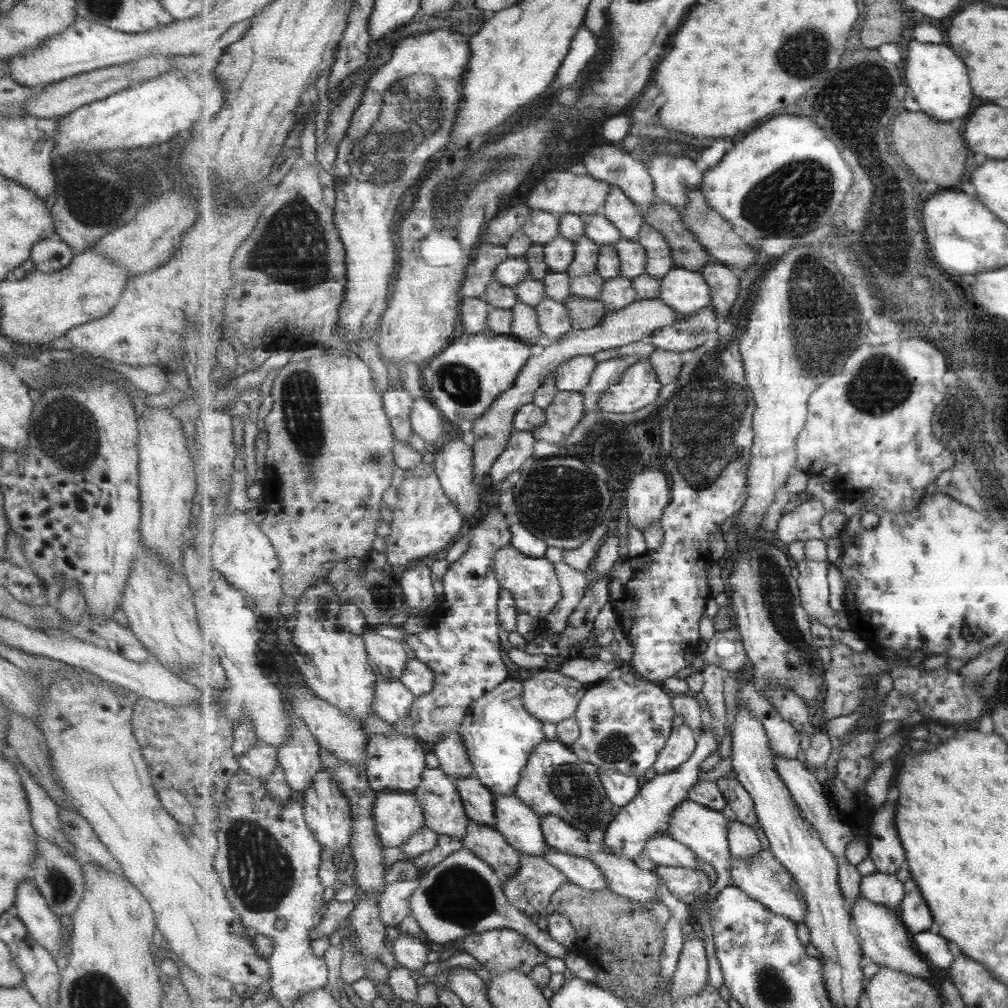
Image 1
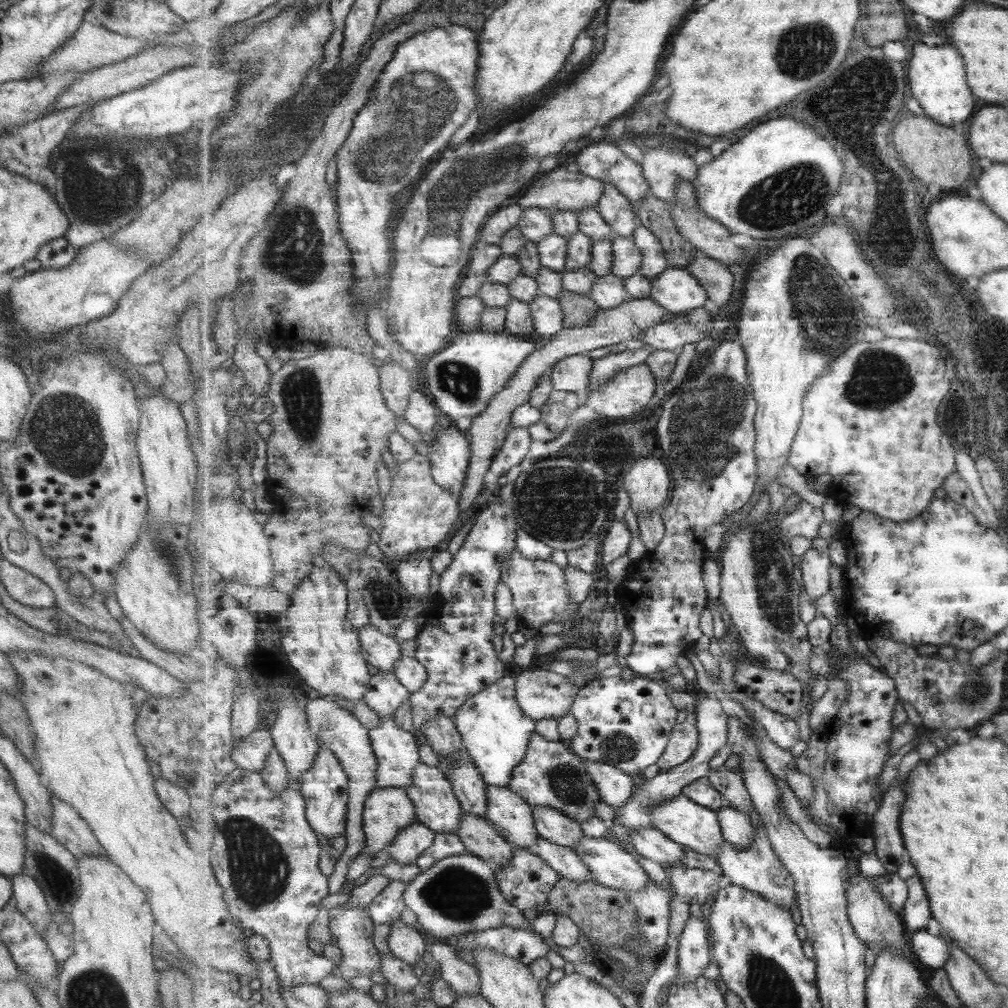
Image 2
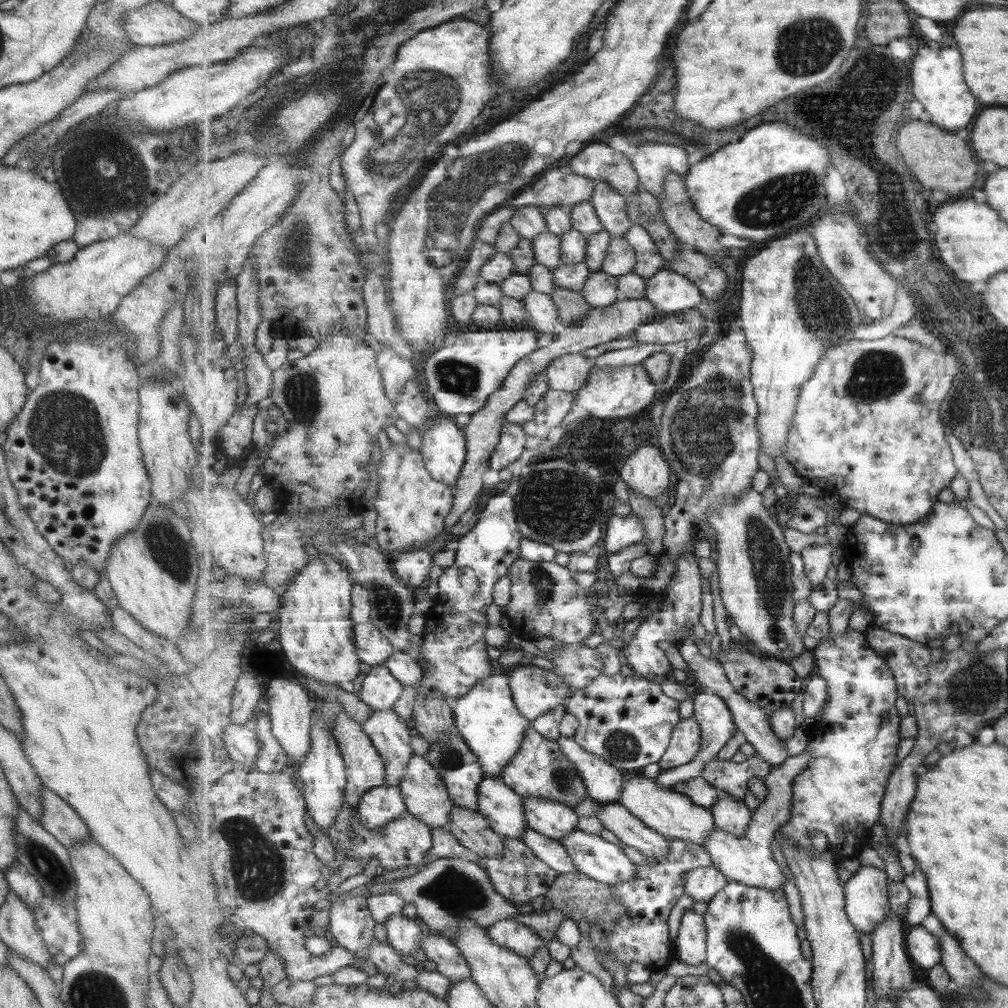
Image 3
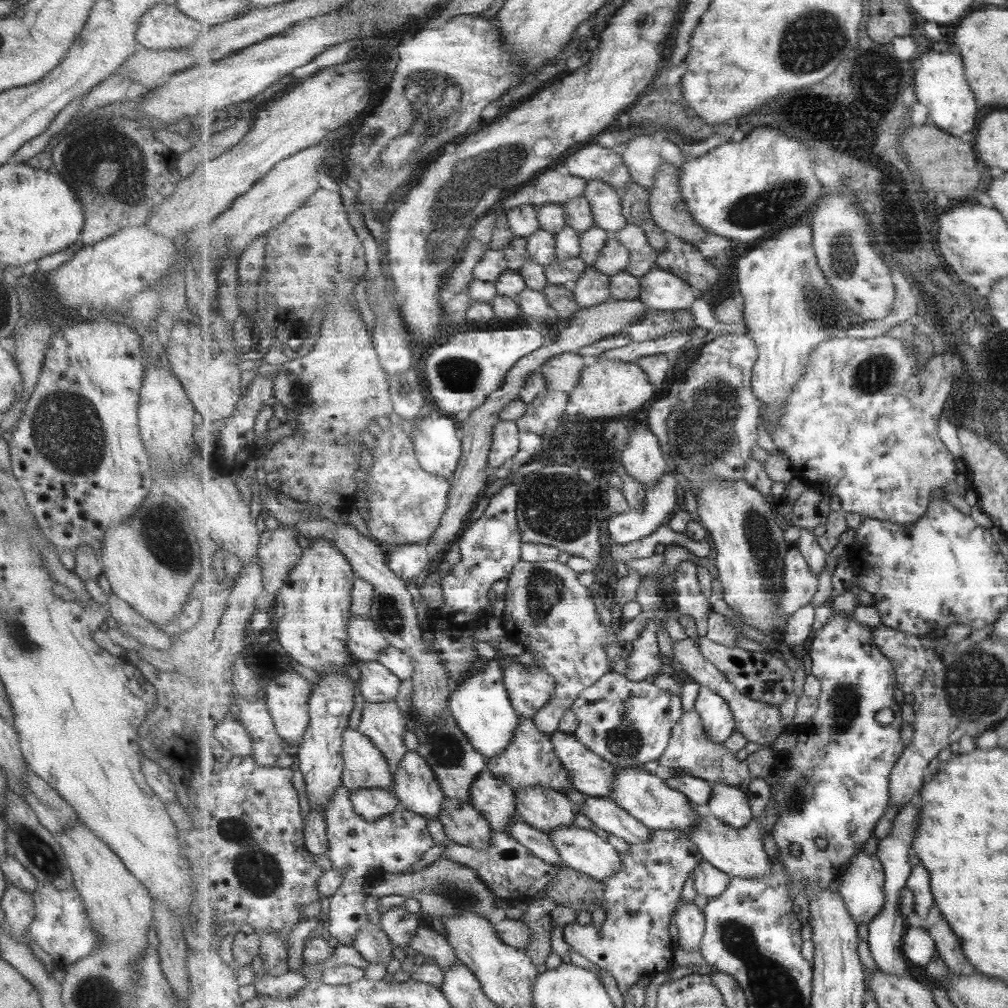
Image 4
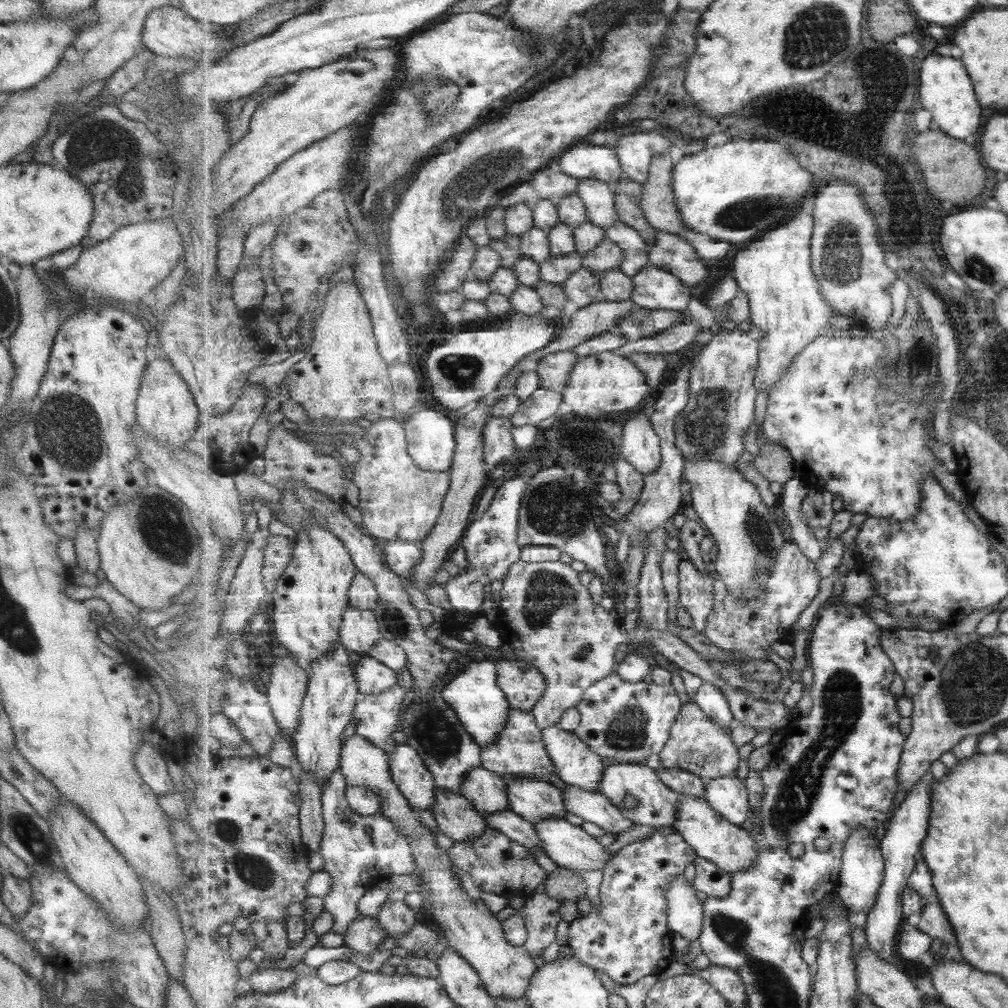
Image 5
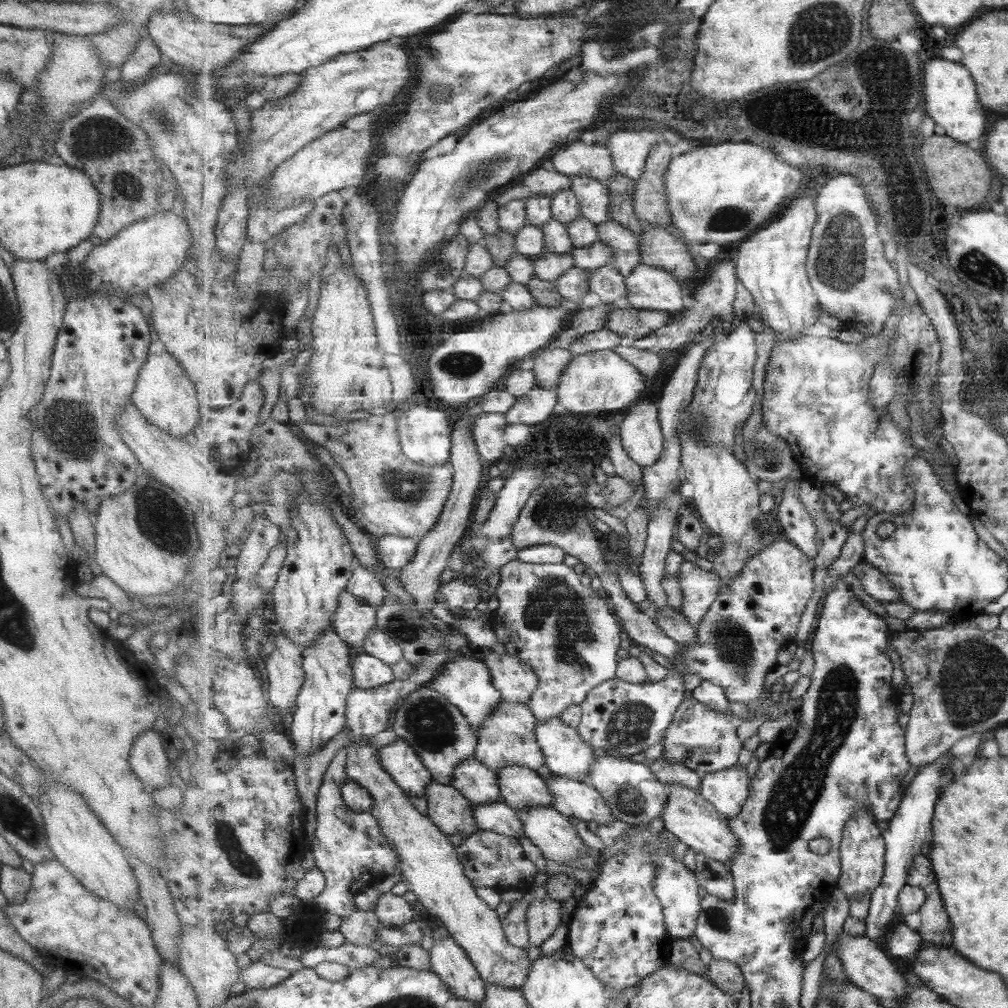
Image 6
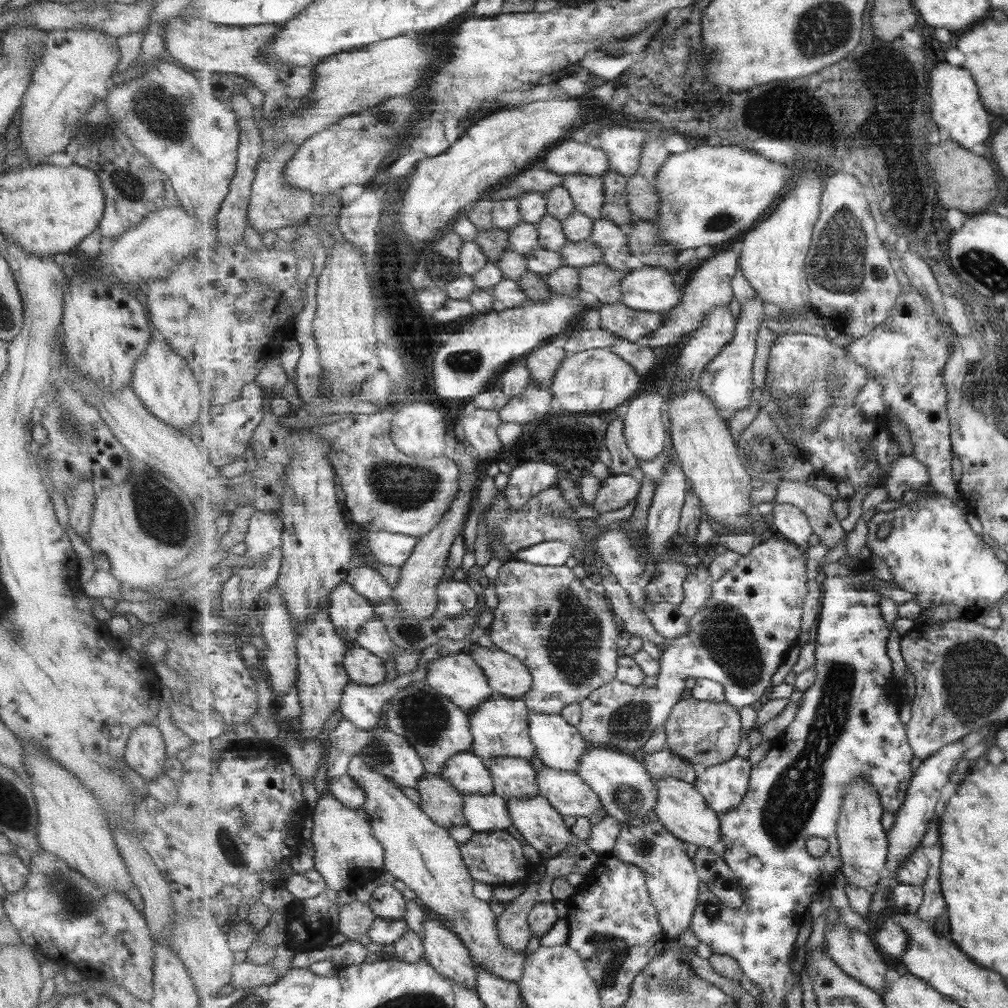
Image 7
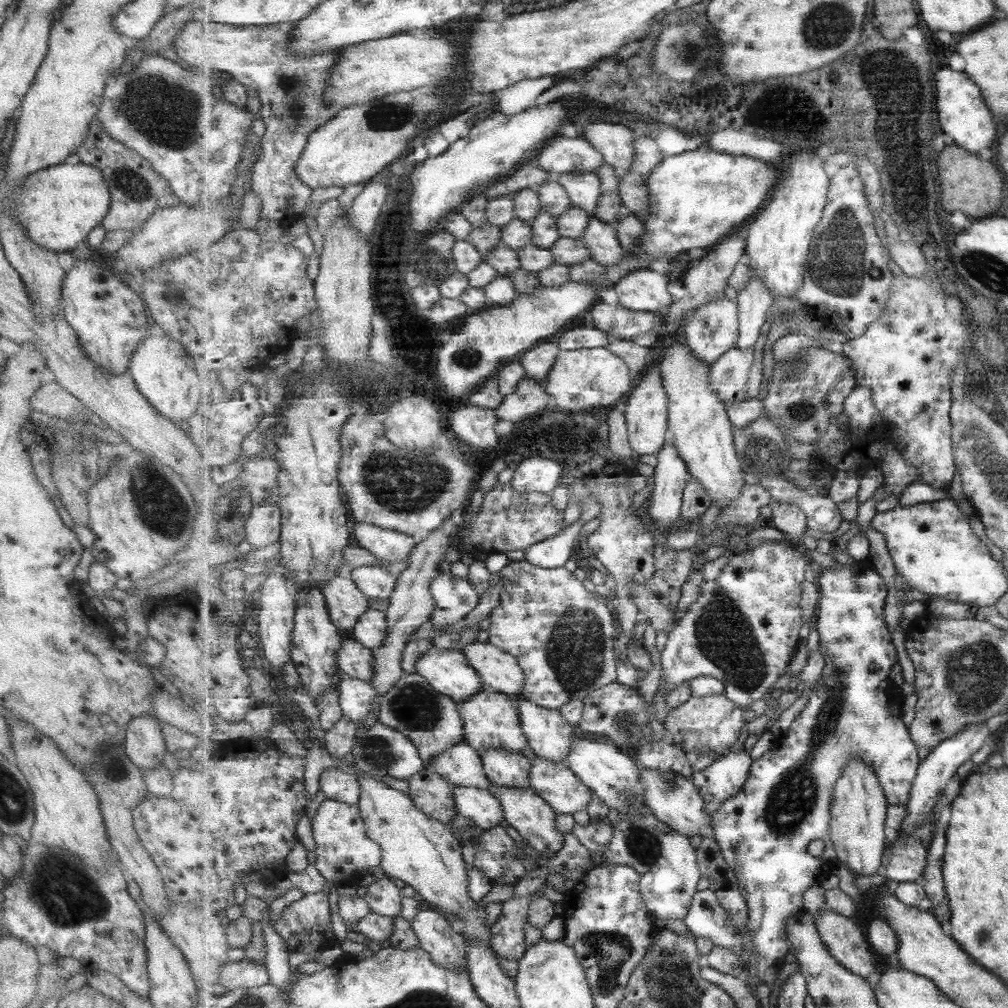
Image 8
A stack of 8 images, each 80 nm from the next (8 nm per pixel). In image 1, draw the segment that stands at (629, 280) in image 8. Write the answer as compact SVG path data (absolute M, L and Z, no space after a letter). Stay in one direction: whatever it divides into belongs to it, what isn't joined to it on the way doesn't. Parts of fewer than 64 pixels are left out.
M675 267L661 282L659 297L682 317L697 314L712 304L711 286L700 272Z

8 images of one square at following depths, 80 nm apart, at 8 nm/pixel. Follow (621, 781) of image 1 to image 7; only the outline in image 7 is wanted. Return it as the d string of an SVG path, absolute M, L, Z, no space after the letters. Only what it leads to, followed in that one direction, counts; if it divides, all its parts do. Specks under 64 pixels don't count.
M530 710L531 740L541 762L549 768L577 772L580 758L589 745L579 726L569 724L562 714L543 714Z

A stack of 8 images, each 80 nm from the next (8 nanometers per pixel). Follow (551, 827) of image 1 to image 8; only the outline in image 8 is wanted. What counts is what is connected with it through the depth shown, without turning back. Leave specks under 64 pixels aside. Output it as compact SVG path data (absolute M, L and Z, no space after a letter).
M487 749L481 753L490 782L509 788L530 788L532 762L515 751Z

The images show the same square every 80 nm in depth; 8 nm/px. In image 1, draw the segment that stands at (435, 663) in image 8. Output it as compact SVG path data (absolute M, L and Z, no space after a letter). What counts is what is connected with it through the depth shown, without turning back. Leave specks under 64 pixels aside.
M509 678L497 689L476 700L468 716L458 728L459 735L474 764L475 776L496 794L516 794L522 772L535 753L535 748L547 741L544 723L524 703L523 683Z

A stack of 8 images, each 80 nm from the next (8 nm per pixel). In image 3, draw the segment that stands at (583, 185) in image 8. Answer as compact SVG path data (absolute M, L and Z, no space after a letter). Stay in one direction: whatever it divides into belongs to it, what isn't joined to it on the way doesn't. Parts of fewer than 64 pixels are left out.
M601 181L595 186L591 199L605 230L615 237L625 237L634 223L628 213L628 201L610 183Z

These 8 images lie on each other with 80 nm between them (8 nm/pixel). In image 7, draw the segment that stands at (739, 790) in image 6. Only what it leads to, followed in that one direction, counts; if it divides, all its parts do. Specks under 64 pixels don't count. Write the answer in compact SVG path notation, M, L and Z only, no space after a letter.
M737 756L707 768L699 775L696 788L718 813L731 812L748 793L753 767L749 759Z

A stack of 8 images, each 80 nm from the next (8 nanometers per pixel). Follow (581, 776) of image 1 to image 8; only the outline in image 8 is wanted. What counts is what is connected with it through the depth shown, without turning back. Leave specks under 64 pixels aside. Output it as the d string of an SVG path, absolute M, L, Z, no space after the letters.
M485 688L471 700L458 705L465 725L465 742L478 752L487 749L507 749L515 753L525 752L529 747L528 737L522 725L520 702L513 695Z

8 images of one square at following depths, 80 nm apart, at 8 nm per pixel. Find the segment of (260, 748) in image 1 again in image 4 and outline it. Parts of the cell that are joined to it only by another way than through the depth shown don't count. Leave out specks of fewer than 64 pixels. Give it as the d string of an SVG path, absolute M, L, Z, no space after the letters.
M228 717L214 732L214 737L220 742L223 751L233 756L253 758L253 740L249 729L237 718Z

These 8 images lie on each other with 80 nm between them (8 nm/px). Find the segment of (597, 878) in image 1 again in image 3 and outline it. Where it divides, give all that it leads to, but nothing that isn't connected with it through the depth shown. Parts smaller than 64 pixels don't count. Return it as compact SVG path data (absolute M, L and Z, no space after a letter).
M531 828L524 832L521 840L531 847L537 858L546 862L560 875L579 871L576 860L569 854L568 848L560 841L553 840Z

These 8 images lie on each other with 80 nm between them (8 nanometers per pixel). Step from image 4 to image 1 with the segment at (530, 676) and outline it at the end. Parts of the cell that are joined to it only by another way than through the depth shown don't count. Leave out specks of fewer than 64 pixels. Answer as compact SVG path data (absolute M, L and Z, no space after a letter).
M542 671L523 682L524 703L543 722L559 724L576 718L577 709L591 688L563 673Z

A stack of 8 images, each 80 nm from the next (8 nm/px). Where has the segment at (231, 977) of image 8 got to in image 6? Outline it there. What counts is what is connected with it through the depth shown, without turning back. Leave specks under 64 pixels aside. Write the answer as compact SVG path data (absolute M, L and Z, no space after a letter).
M246 961L242 962L241 972L240 985L249 989L273 988L285 982L293 973L283 968L269 966L263 962L252 964Z

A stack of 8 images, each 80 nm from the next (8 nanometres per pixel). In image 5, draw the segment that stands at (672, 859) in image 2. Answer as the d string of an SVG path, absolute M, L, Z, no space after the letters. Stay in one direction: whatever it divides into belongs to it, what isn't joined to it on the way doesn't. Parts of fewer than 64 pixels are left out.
M572 784L566 785L567 790L562 793L569 814L576 814L584 820L593 822L614 836L633 828L634 822L625 818L621 810L603 793L585 790Z

